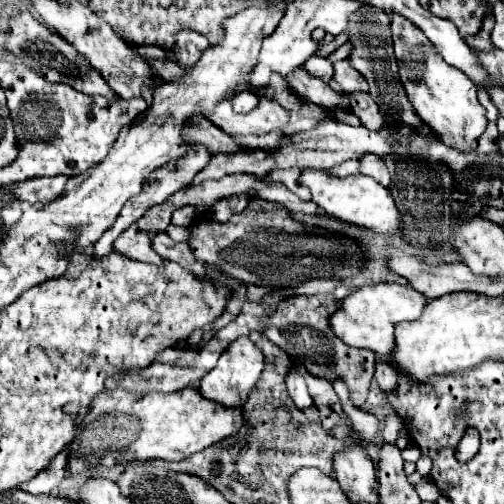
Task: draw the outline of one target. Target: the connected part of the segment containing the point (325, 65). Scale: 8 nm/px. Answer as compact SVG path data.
M312 55L312 57L308 57L308 61L302 65L302 69L304 69L306 73L310 73L312 77L322 79L322 81L326 81L326 83L332 79L332 63L330 63L326 57Z

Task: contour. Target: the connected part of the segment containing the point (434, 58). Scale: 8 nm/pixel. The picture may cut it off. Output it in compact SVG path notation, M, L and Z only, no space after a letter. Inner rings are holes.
M390 13L390 29L394 39L394 55L400 69L400 81L406 89L406 95L414 107L414 113L436 131L446 145L452 145L460 151L472 151L476 147L476 139L484 133L488 119L484 115L484 107L476 99L476 85L464 77L458 69L452 69L428 41L420 27L398 13Z

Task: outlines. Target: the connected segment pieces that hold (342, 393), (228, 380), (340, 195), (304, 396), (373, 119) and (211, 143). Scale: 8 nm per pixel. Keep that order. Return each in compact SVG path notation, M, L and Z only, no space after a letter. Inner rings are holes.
M334 379L334 381L332 381L332 387L334 387L334 391L338 393L340 403L342 403L342 409L344 409L344 413L348 415L348 419L352 421L352 427L354 427L354 431L358 433L360 441L366 443L366 445L374 445L374 443L376 443L376 437L378 437L378 433L380 433L380 421L378 421L372 413L366 413L366 411L358 409L358 407L352 403L350 387L346 387L346 383L342 383L340 379Z
M238 337L238 339L232 341L232 343L228 345L228 349L220 355L218 365L202 377L198 391L200 391L208 401L220 403L220 405L224 405L224 407L230 407L230 409L242 407L242 405L246 403L246 399L248 399L248 393L252 391L252 387L254 387L256 381L260 379L262 369L264 369L264 355L262 355L262 351L260 351L248 337Z
M302 169L300 173L300 185L308 187L312 191L312 201L324 209L324 213L352 221L358 225L364 225L368 229L374 229L376 233L382 235L392 235L392 233L402 233L404 225L400 219L400 213L394 205L394 199L386 187L382 187L376 179L366 177L366 175L350 175L350 177L334 177L322 169Z
M296 363L290 367L290 371L286 373L286 387L288 387L288 393L294 401L294 405L298 409L304 409L304 407L310 407L314 401L308 393L308 387L306 387L306 377L304 377L304 371L302 367Z
M350 93L348 97L352 97L352 111L360 119L360 123L368 129L376 129L378 119L384 119L376 101L368 93Z
M196 117L196 121L192 121L192 127L184 129L184 135L190 137L190 143L202 145L208 153L230 155L230 153L246 151L244 145L236 143L228 133L224 133L220 127L210 123L206 117Z

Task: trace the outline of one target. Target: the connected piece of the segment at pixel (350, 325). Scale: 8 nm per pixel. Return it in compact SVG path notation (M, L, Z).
M396 283L364 285L364 287L358 287L342 301L340 309L330 315L328 323L332 333L340 337L346 345L370 349L372 353L384 355L386 359L390 359L394 349L394 325L400 321L418 319L424 305L426 305L426 297L412 287L404 287Z

